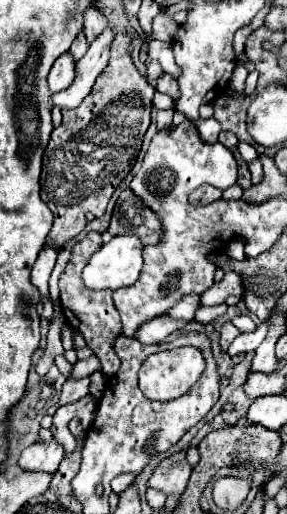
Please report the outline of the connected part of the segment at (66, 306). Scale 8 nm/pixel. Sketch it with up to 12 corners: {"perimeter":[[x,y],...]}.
{"perimeter":[[87,232],[65,266],[61,310],[114,376],[121,361],[114,341],[121,318],[113,294],[91,292],[81,270],[101,248],[99,232]]}

